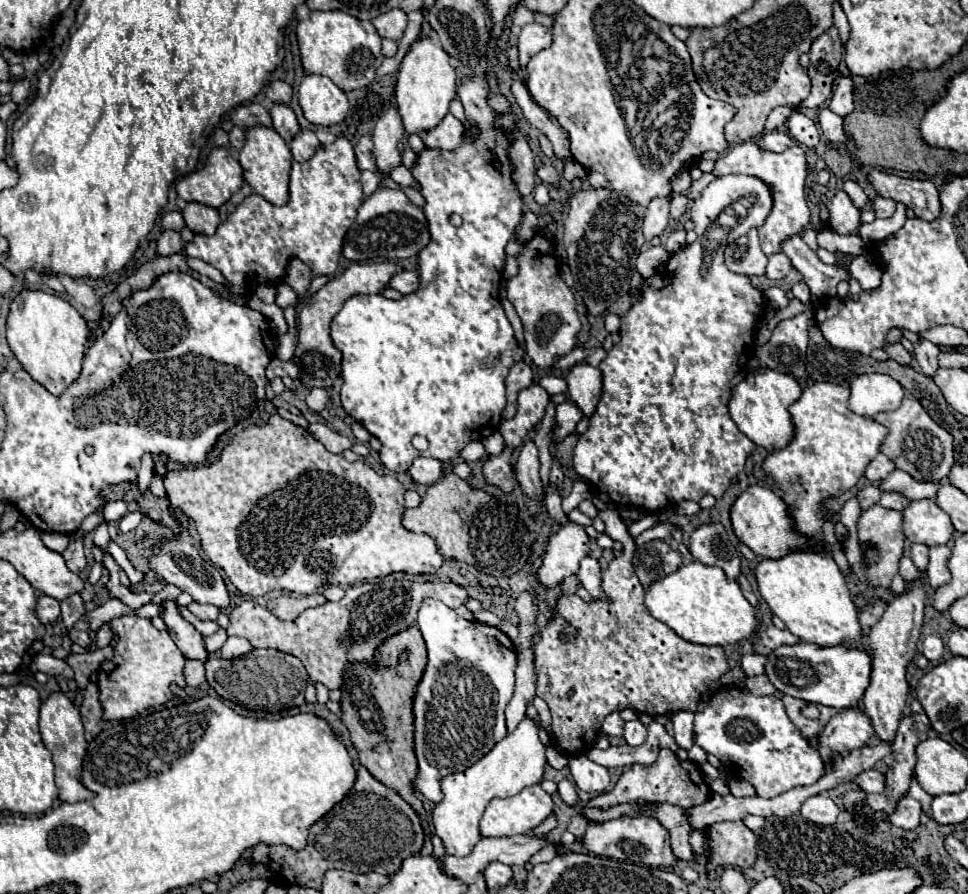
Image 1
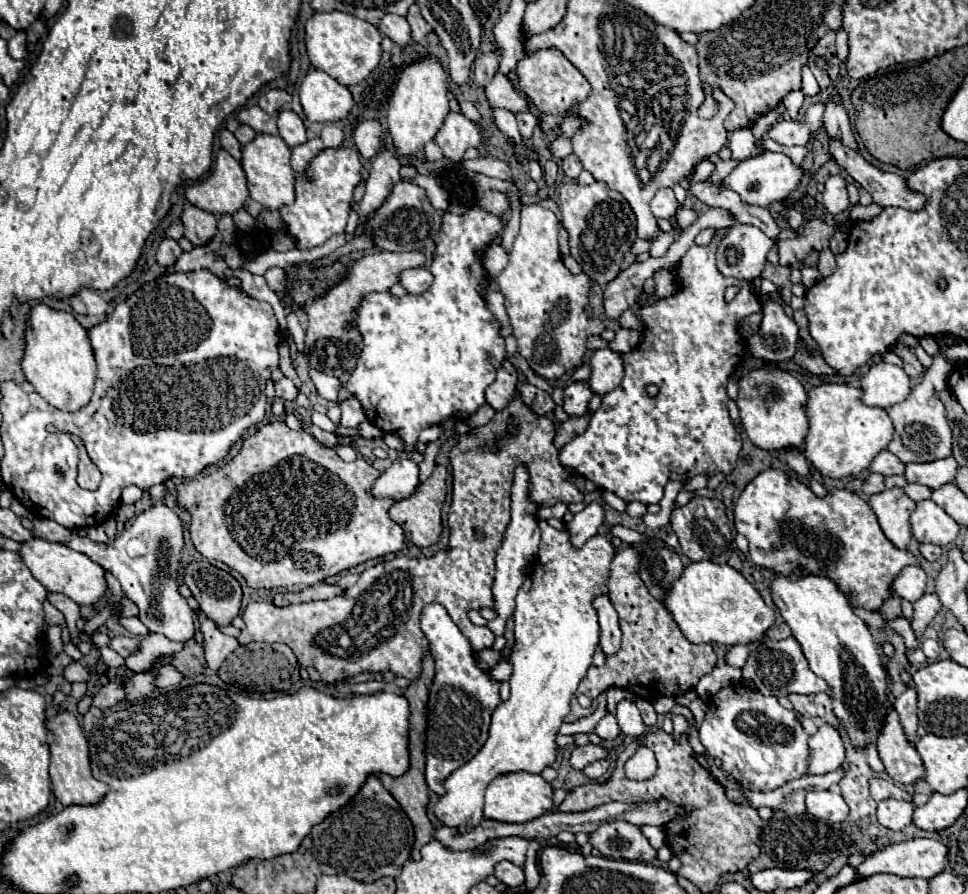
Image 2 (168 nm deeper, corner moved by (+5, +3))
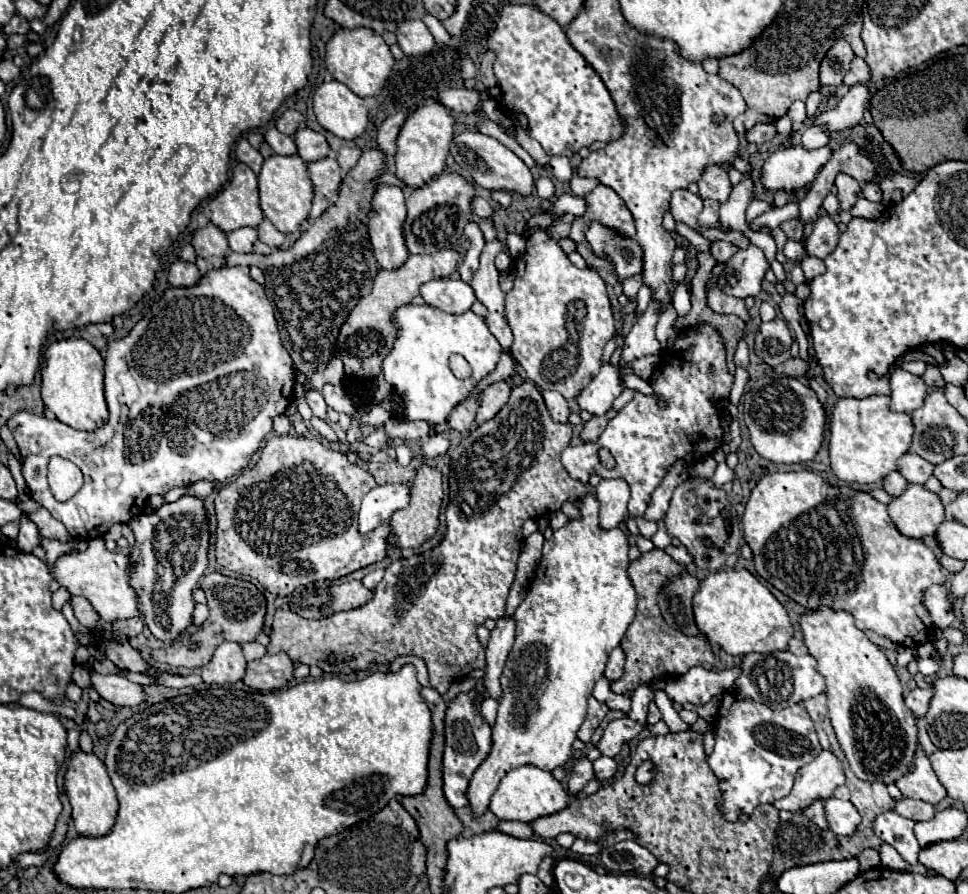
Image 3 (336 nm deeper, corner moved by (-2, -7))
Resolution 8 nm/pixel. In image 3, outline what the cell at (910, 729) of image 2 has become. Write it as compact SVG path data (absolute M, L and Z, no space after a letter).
M915 688L907 694L905 698L905 704L913 710L915 716L925 716L927 708L929 708L929 700L933 696L933 688Z

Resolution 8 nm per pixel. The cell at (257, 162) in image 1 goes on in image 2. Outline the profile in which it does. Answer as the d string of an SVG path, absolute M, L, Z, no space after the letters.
M258 134L252 142L242 146L240 164L246 172L252 200L260 202L268 210L278 210L280 206L294 202L294 170L290 168L290 148L280 136Z

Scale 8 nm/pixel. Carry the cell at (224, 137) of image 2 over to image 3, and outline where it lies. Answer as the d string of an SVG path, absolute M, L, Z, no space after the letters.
M245 138L237 142L237 146L235 146L235 154L237 154L237 158L239 158L241 162L245 162L255 174L259 174L261 164L263 164L263 156L261 156L255 148L251 148L251 144L249 144Z

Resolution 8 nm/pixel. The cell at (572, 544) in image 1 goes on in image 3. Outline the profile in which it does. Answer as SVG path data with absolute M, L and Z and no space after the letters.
M611 478L601 480L595 488L595 496L601 502L601 526L603 528L617 528L629 514L627 514L627 502L629 502L629 486L625 480Z

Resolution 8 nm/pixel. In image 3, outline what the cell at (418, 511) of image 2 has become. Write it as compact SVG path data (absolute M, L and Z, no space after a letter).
M421 464L413 482L411 482L411 502L409 502L409 506L403 508L403 510L397 510L389 520L389 526L391 526L393 534L387 538L387 542L391 546L395 546L395 542L397 542L399 548L419 548L427 538L431 538L435 534L435 530L439 526L441 502L443 502L441 472L437 472L431 466Z

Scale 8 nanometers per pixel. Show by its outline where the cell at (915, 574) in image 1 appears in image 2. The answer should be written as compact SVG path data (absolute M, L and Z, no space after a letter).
M906 566L892 582L892 590L906 598L908 602L916 602L926 588L926 574L920 566Z

